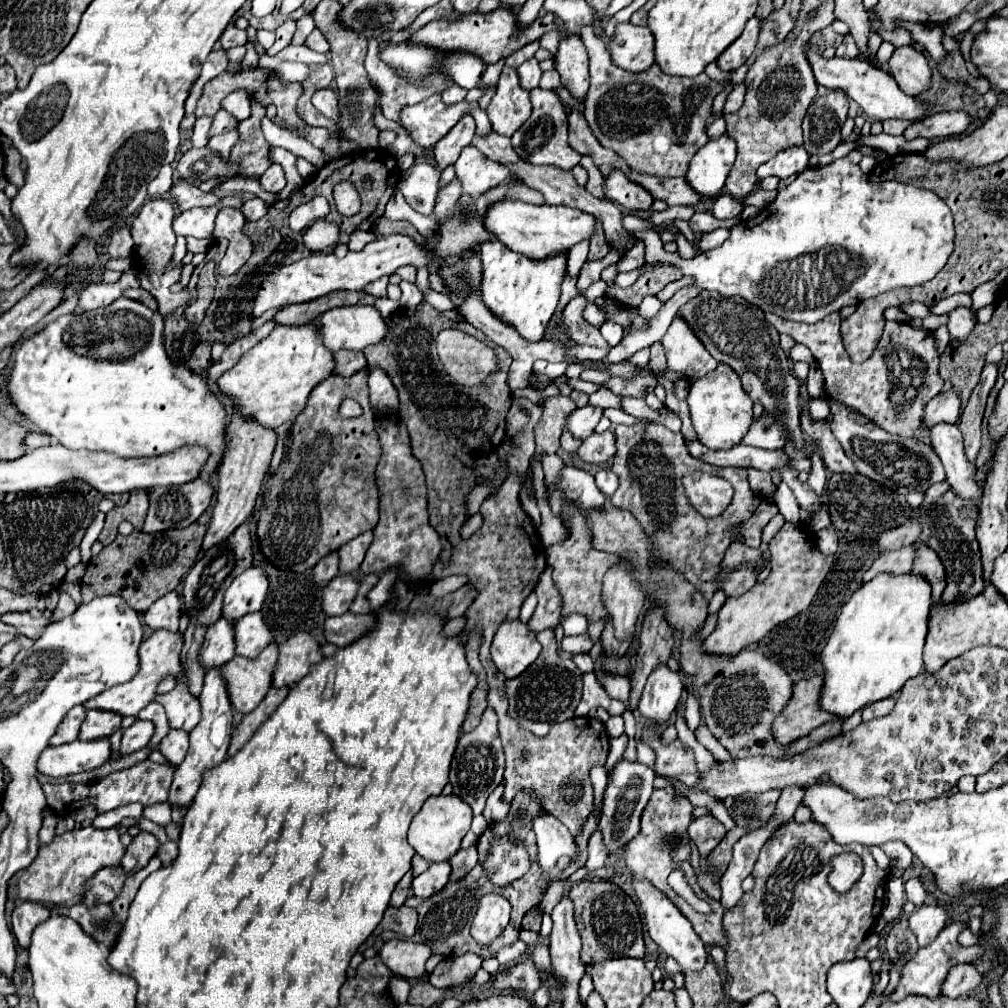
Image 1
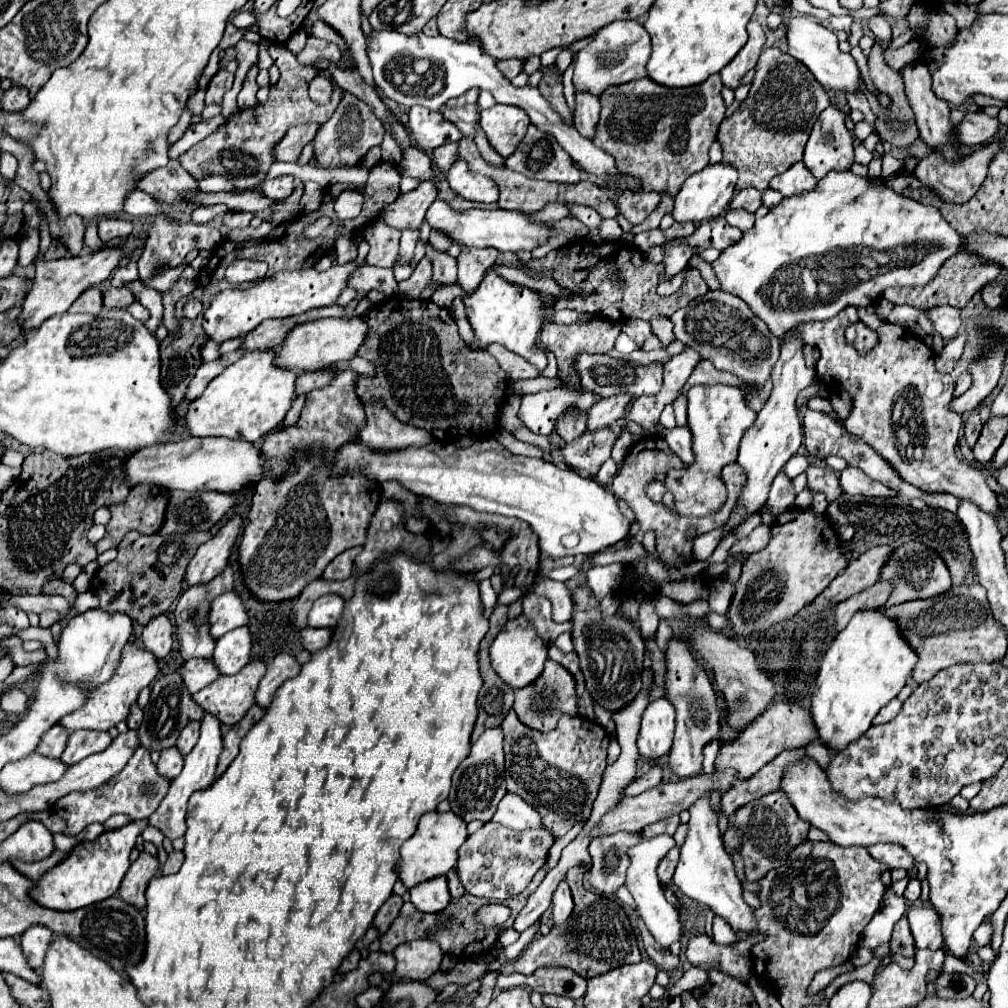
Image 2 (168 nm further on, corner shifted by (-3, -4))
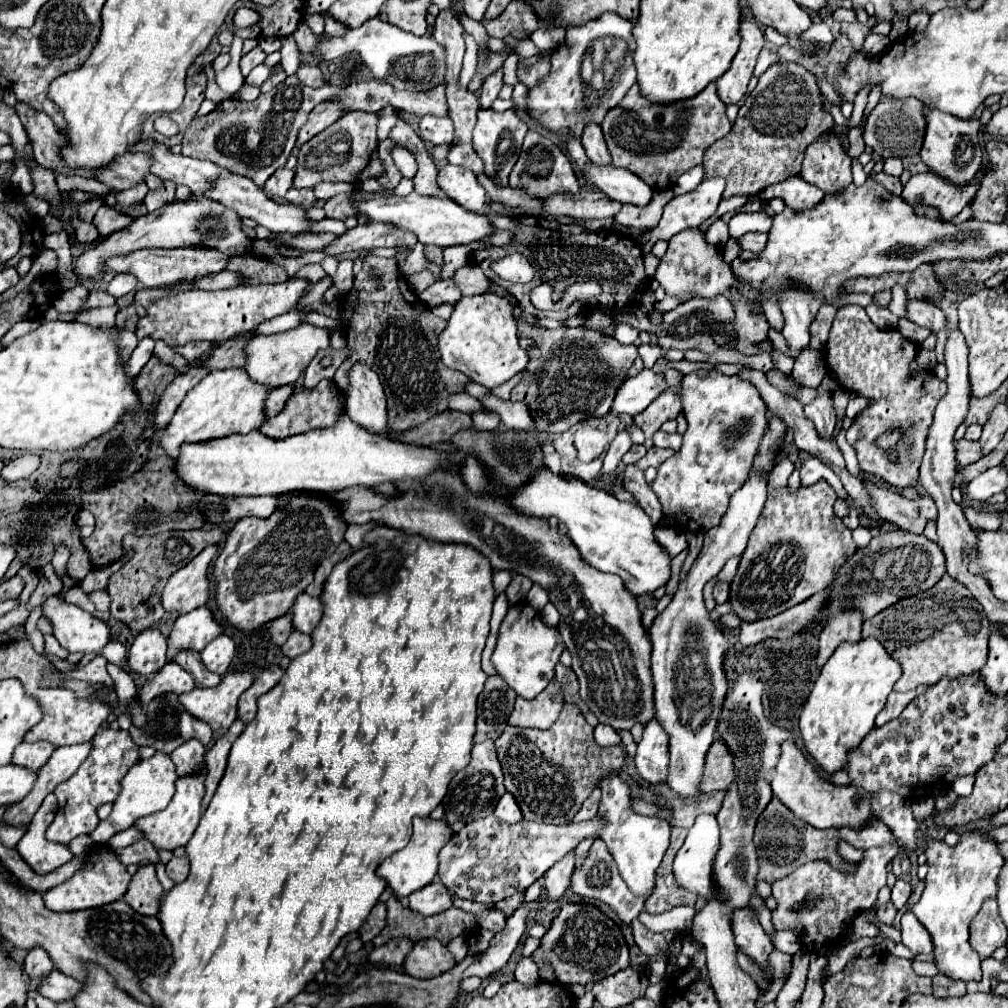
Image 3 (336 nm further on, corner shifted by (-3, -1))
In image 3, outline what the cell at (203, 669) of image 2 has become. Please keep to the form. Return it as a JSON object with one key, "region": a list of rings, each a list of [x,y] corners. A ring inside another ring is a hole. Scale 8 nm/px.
{"region":[[[175,661],[165,663],[165,667],[151,679],[147,681],[141,691],[139,691],[139,701],[149,703],[153,697],[161,693],[187,693],[195,687],[193,677]]]}

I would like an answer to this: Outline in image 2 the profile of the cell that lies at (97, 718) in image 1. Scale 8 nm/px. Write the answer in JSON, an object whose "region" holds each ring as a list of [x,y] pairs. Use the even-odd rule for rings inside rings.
{"region":[[[81,730],[81,732],[73,732],[69,736],[69,744],[65,748],[65,752],[61,754],[61,762],[63,764],[77,764],[83,758],[103,752],[107,746],[111,744],[111,736],[109,732],[93,732],[93,730]]]}

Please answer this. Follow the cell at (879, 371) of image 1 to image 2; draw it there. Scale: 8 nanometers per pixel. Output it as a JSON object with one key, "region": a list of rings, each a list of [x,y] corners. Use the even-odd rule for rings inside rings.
{"region":[[[849,306],[833,320],[799,324],[797,330],[805,344],[819,348],[821,358],[817,364],[817,378],[829,392],[847,392],[853,398],[853,410],[845,420],[845,430],[869,444],[889,466],[913,484],[929,492],[949,492],[959,500],[977,504],[991,516],[1001,514],[997,494],[987,486],[985,476],[969,462],[961,462],[957,454],[957,438],[963,418],[949,412],[955,380],[935,370],[935,356],[909,328],[897,324],[881,324],[877,328],[879,342],[869,354],[859,354],[845,342],[845,328],[859,322],[857,308]],[[903,398],[907,414],[893,422],[893,408]]]}

